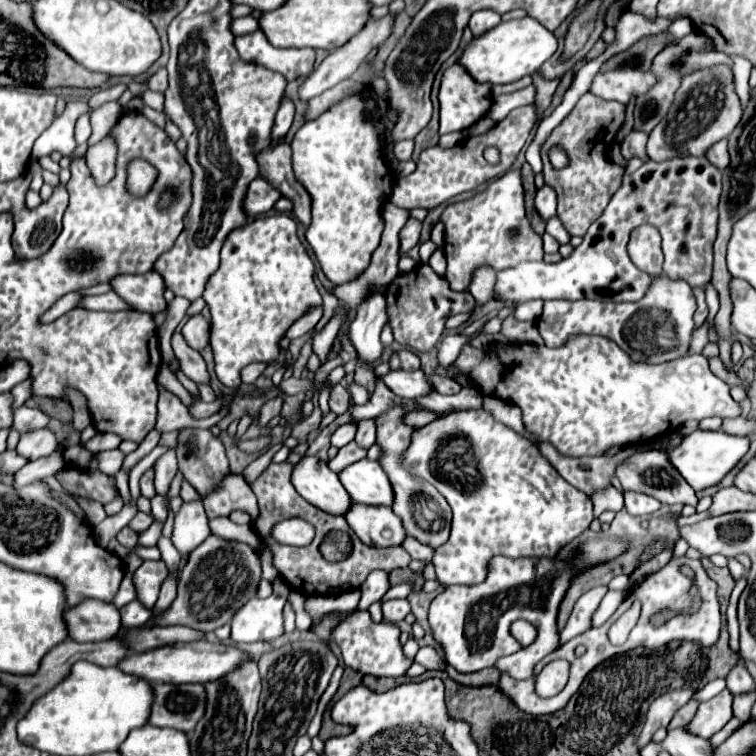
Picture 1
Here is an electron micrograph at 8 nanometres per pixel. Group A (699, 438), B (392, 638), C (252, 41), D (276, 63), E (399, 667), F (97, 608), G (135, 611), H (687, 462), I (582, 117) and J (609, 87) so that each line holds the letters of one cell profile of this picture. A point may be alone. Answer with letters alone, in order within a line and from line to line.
A H
B E
C D
F
G
I
J

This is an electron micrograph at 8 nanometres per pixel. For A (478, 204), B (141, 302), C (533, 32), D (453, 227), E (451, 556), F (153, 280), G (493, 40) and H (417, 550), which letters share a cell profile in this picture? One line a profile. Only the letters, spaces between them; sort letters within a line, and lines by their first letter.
A D
B F
C G
E
H

